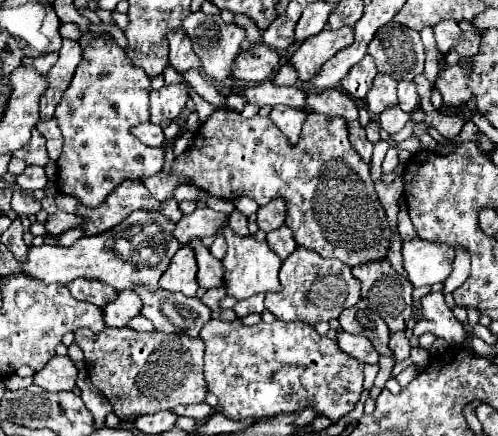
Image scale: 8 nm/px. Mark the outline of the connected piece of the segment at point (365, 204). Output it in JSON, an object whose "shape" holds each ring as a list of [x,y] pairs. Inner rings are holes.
{"shape":[[[222,108],[212,112],[212,116],[198,128],[190,148],[174,160],[170,172],[160,170],[160,174],[148,176],[142,184],[148,188],[150,196],[158,202],[170,200],[174,188],[180,184],[194,184],[208,192],[210,196],[236,200],[240,196],[248,196],[258,202],[258,206],[268,204],[274,198],[284,198],[288,216],[286,226],[294,232],[294,240],[298,246],[318,252],[324,258],[336,258],[346,266],[358,266],[370,260],[386,258],[386,252],[392,242],[392,228],[388,226],[384,208],[376,196],[374,182],[370,178],[370,166],[358,158],[356,150],[352,150],[348,142],[348,130],[344,118],[332,118],[324,114],[310,114],[304,122],[298,144],[290,144],[280,128],[262,116],[252,116],[246,120],[242,114]]]}

